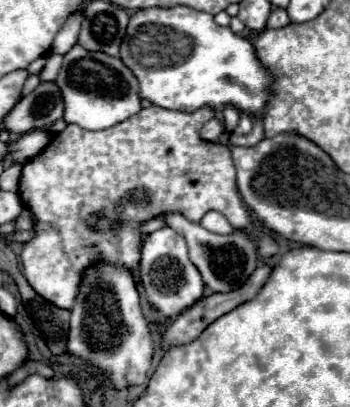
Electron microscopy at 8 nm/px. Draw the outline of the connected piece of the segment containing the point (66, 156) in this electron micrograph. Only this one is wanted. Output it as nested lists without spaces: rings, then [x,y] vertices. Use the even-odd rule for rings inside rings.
[[[150,105],[110,129],[88,131],[80,129],[78,125],[68,125],[62,133],[54,135],[48,147],[24,165],[18,189],[20,199],[26,207],[34,211],[36,217],[36,237],[24,245],[20,255],[24,275],[30,287],[52,305],[60,309],[70,309],[76,297],[76,285],[80,285],[80,273],[100,257],[108,257],[108,261],[120,261],[120,265],[128,265],[134,277],[138,277],[138,225],[146,219],[170,211],[182,213],[192,223],[200,223],[200,219],[208,211],[218,211],[228,219],[234,229],[244,231],[256,241],[256,249],[262,257],[276,255],[280,249],[278,243],[270,235],[256,231],[256,227],[252,225],[250,213],[236,187],[236,169],[228,149],[204,141],[198,135],[200,125],[210,121],[214,115],[216,113],[212,109],[198,109],[196,113],[186,113]],[[96,217],[108,217],[110,221],[122,221],[124,225],[118,233],[94,233],[90,231],[90,225]]]

